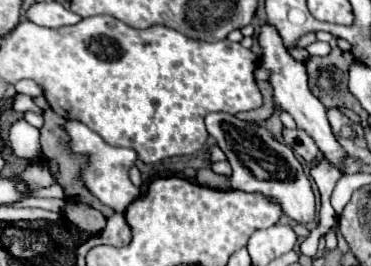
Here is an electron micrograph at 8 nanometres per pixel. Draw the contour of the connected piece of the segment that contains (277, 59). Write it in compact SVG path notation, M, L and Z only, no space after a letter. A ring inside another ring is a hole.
M265 23L259 27L257 33L257 41L261 47L261 67L265 67L269 71L269 83L273 87L273 95L275 101L281 109L285 109L287 113L291 113L291 117L295 119L297 127L305 129L317 143L317 147L321 149L321 153L337 167L343 169L343 161L345 161L345 151L339 147L339 143L333 139L327 115L325 115L325 107L321 105L321 101L309 91L307 85L307 73L305 73L305 63L297 61L291 51L287 49L287 45L283 43L281 35L277 33L277 29L271 23Z

